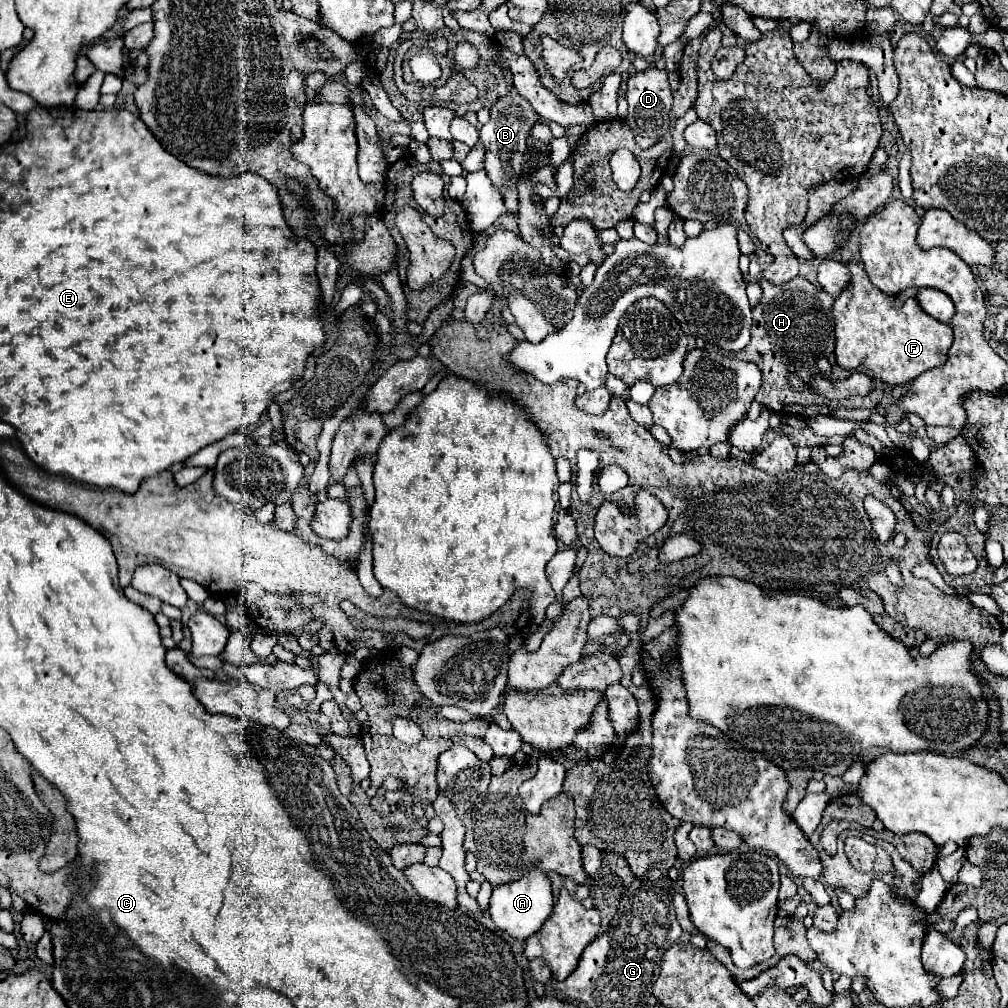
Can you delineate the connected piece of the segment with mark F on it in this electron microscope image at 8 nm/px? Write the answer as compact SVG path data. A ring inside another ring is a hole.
M856 261L848 263L850 269L850 285L836 297L832 315L834 315L834 335L836 335L836 363L844 369L866 369L872 377L882 379L888 385L904 385L918 375L922 375L928 369L940 367L946 361L948 349L952 345L952 327L946 323L936 321L934 317L928 317L928 313L920 311L920 303L914 297L908 297L902 307L896 307L896 295L886 295L880 293L864 273L864 267Z

